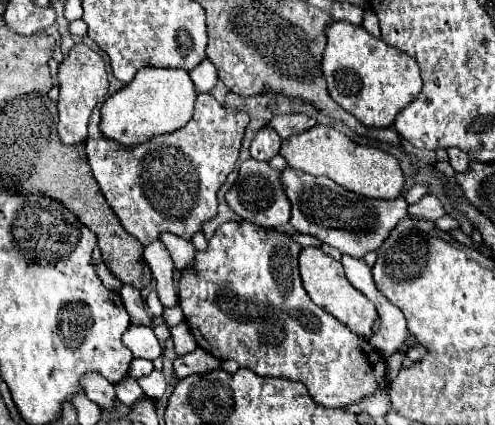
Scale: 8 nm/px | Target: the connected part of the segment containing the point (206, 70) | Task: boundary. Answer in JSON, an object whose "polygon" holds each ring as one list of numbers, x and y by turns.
{"polygon":[[205,59,193,71,189,71,189,75,191,75,191,81,193,81,197,93,209,93,217,83,217,69,209,59]]}

